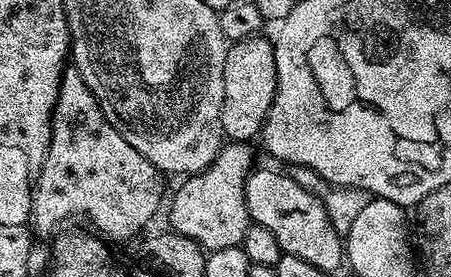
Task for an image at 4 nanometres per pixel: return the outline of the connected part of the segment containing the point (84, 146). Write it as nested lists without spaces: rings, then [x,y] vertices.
[[[74,67],[64,68],[59,84],[55,109],[51,112],[51,138],[43,166],[31,190],[30,228],[34,236],[54,238],[64,228],[66,221],[88,221],[90,228],[108,243],[127,241],[135,237],[155,217],[163,201],[164,174],[149,163],[137,147],[125,143],[121,135],[105,119],[97,99],[81,79]]]

